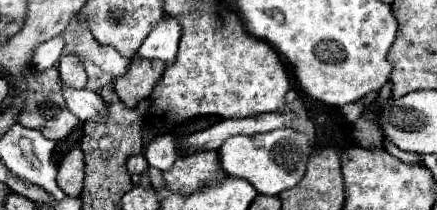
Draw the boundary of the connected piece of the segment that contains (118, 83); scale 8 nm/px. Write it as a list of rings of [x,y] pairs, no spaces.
[[[136,56],[130,66],[130,72],[124,74],[124,78],[114,80],[114,92],[128,108],[136,108],[138,102],[152,94],[164,74],[164,68],[166,66],[158,60],[146,60]]]

